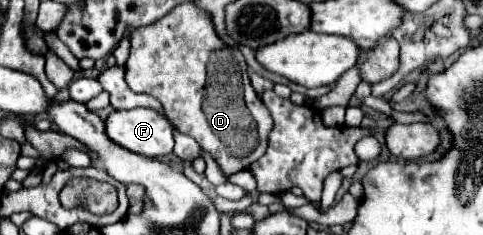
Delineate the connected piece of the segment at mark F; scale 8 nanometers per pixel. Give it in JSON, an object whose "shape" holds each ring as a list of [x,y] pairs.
{"shape":[[[137,107],[109,113],[105,133],[113,143],[145,157],[163,157],[173,151],[173,125],[151,109]]]}

